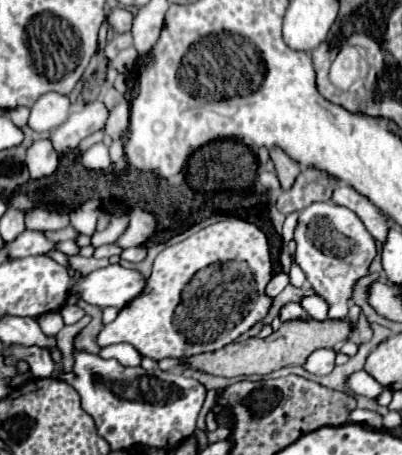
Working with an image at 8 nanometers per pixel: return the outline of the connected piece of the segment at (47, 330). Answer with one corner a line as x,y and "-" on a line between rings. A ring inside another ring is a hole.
47,313
47,315
39,317
37,323
41,325
41,329
43,329
45,335
57,335
63,329
63,325
65,325
59,313

